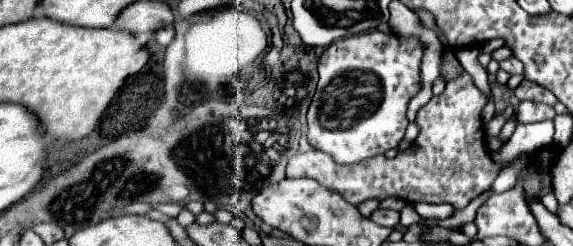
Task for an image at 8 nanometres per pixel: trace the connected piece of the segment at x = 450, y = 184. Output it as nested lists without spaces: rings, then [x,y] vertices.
[[[465,71],[451,81],[455,82],[453,89],[445,89],[445,93],[433,97],[425,109],[417,111],[419,137],[413,141],[413,147],[401,151],[395,159],[377,155],[353,165],[341,165],[329,155],[313,149],[289,161],[287,177],[319,179],[325,187],[335,187],[353,205],[367,199],[383,201],[387,197],[397,197],[413,203],[449,203],[453,211],[467,207],[469,201],[491,191],[493,181],[509,163],[495,163],[485,147],[481,111],[487,105],[487,97],[475,87]]]

